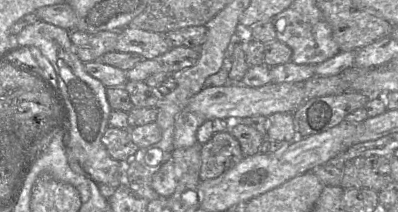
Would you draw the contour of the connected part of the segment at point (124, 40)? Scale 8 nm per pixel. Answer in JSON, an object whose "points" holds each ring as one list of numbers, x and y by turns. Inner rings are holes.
{"points":[[127,26,118,32,115,50,135,53,143,59,159,59,172,47,165,35]]}

